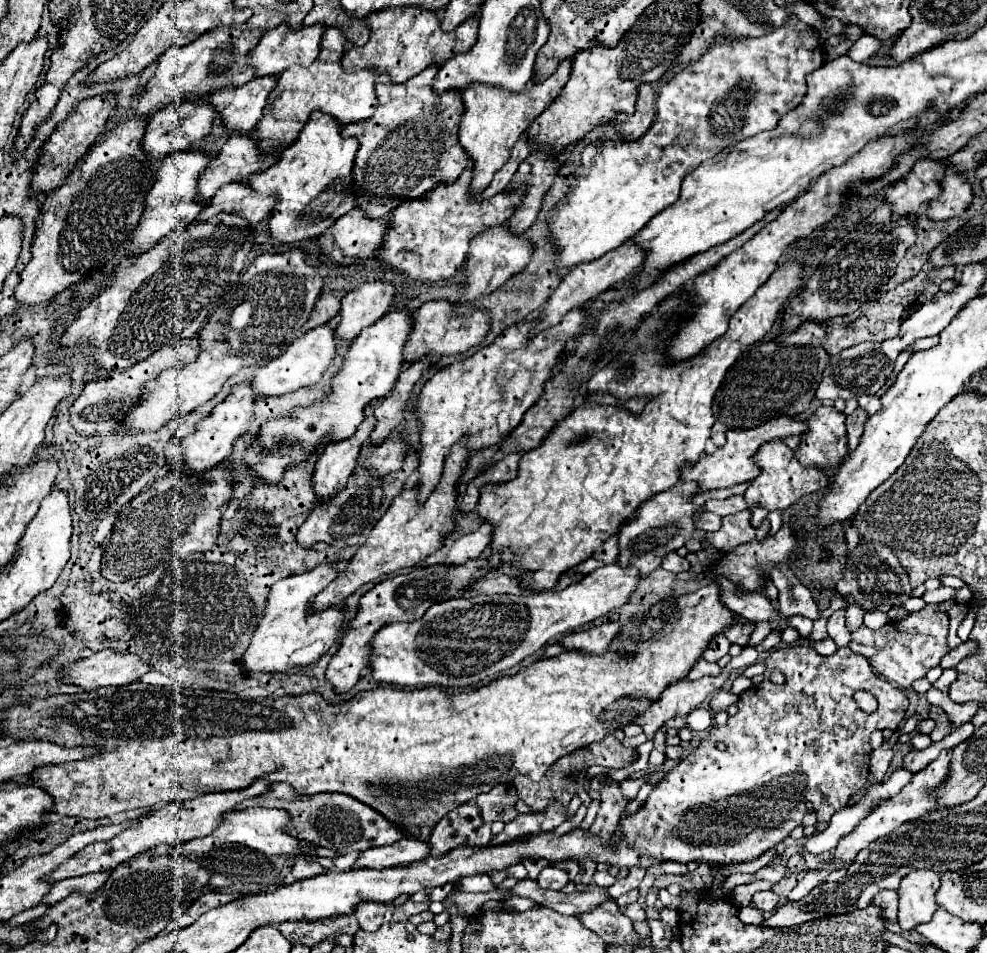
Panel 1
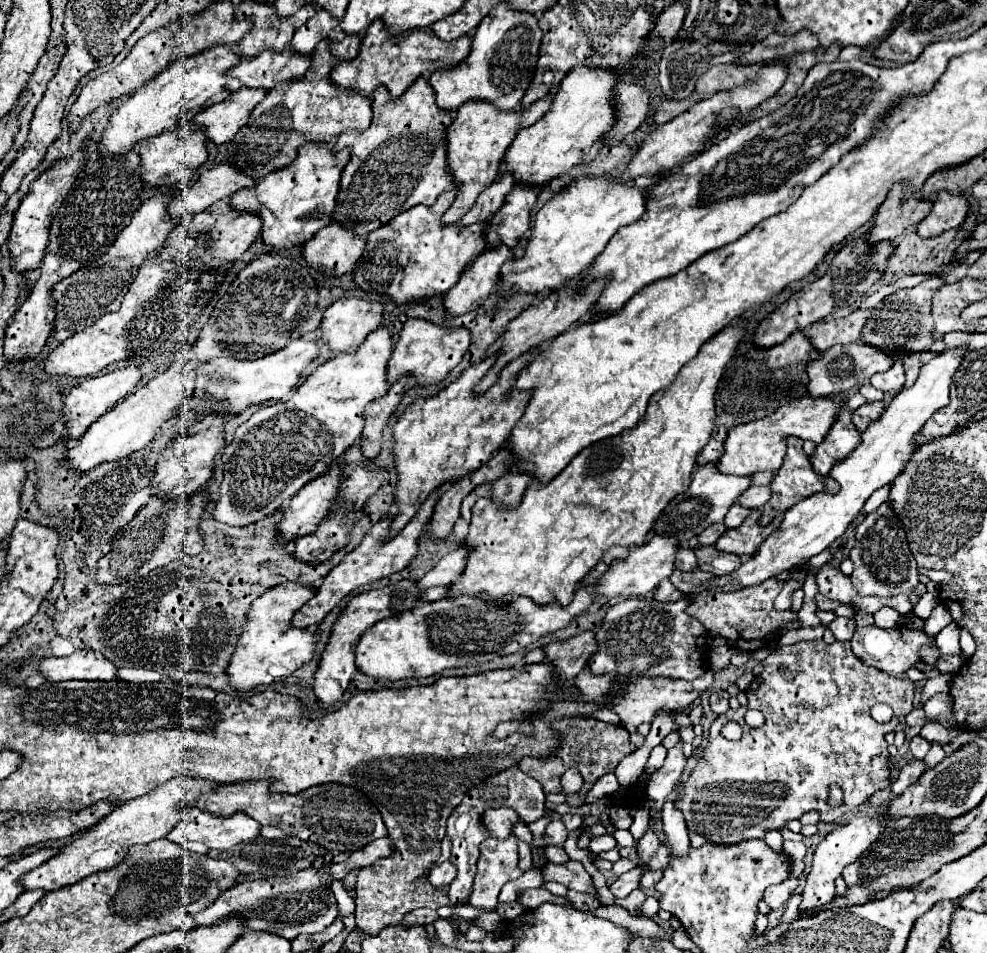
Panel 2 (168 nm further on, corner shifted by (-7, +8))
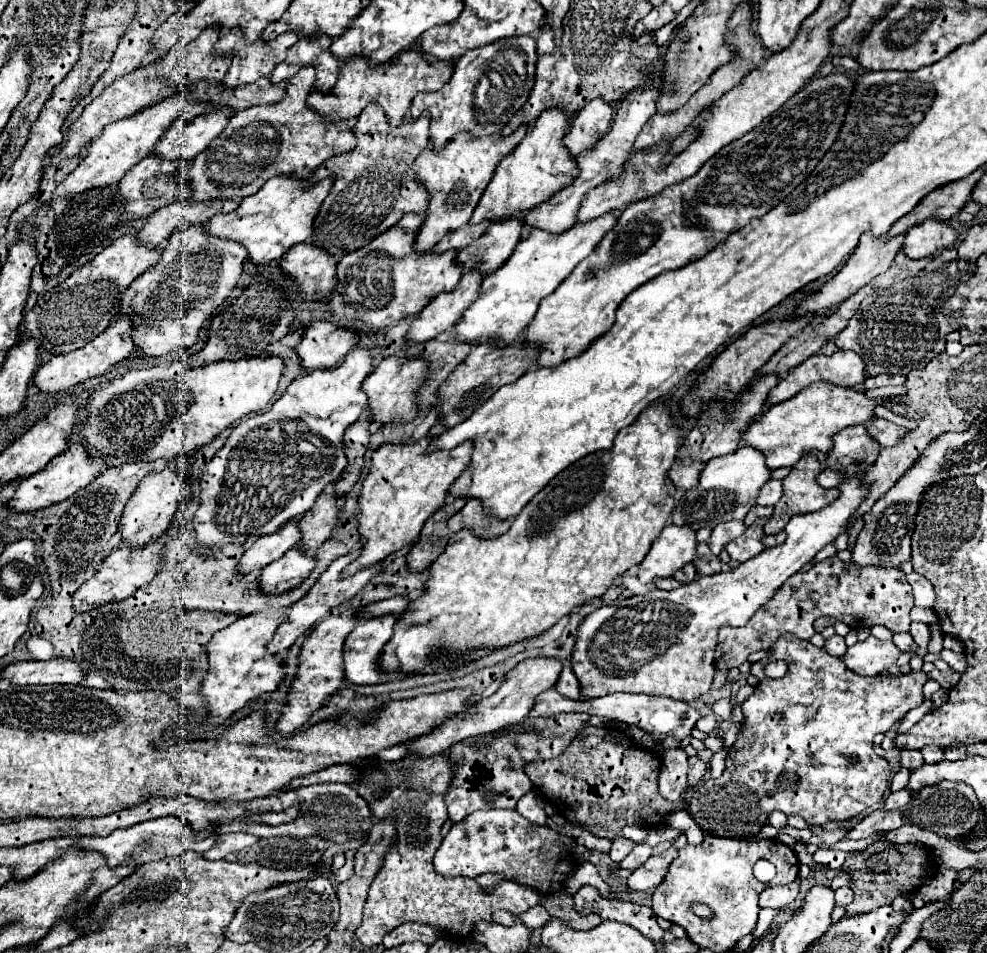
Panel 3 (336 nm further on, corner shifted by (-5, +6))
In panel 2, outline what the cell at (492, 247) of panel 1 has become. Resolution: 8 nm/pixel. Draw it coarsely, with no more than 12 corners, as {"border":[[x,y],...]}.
{"border":[[507,246],[485,250],[443,296],[443,320],[477,310],[495,290]]}

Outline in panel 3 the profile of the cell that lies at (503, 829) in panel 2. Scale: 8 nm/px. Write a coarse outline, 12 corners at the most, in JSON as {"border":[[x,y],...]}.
{"border":[[517,810],[451,826],[435,872],[563,888],[573,838]]}

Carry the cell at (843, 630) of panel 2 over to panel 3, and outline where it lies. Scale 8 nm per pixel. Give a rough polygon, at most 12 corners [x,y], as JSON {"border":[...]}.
{"border":[[839,634],[825,642],[825,650],[843,656],[847,650],[845,638]]}

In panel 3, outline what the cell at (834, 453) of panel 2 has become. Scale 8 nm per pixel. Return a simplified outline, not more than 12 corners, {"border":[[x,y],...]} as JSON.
{"border":[[847,426],[833,436],[823,488],[839,484],[851,462],[865,472],[879,454],[879,444],[865,426]]}

